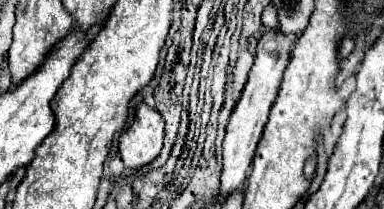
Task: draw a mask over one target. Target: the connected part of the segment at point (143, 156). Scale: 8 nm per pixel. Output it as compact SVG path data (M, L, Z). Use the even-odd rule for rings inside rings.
M140 102L134 120L122 130L118 150L126 168L142 168L150 164L162 150L164 120L156 108Z

